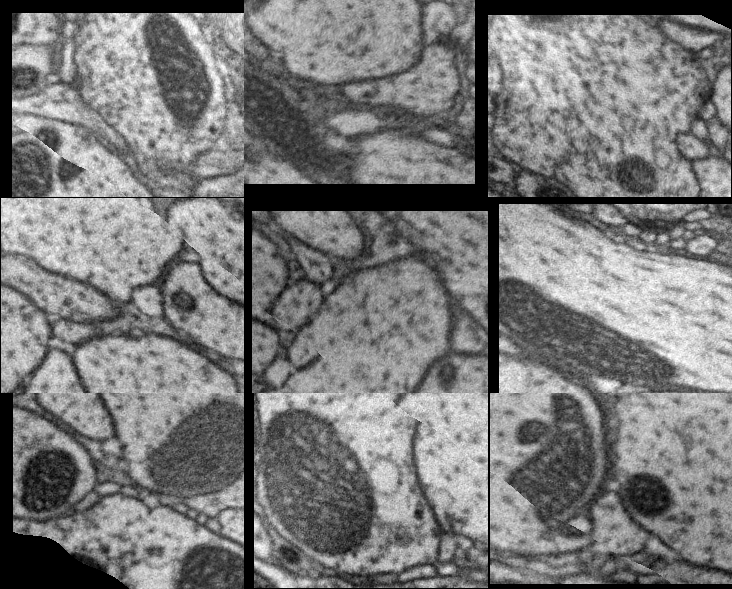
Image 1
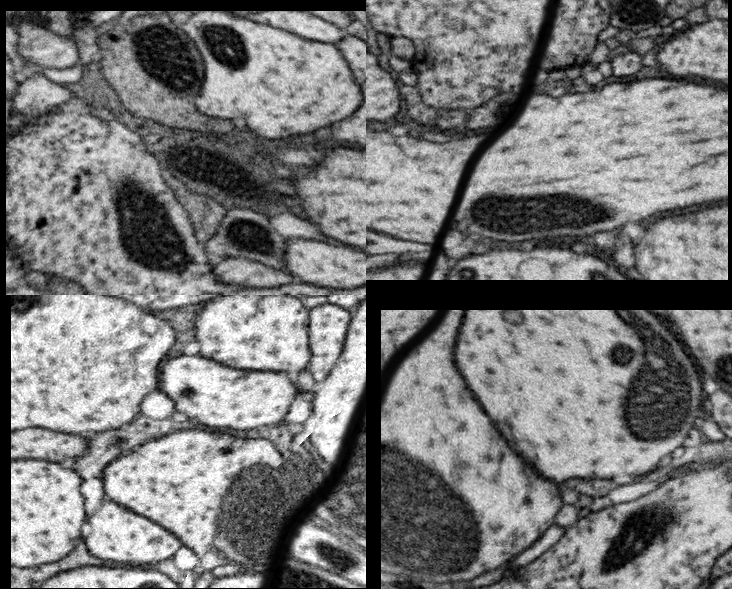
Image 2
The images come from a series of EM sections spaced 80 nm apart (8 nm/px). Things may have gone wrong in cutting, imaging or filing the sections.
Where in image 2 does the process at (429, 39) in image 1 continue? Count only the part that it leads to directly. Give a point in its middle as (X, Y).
(364, 60)

